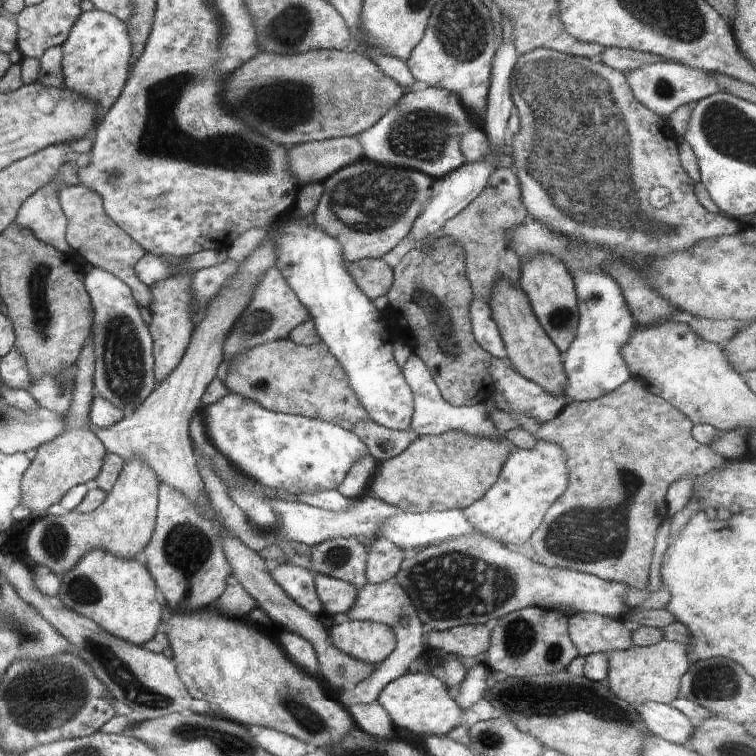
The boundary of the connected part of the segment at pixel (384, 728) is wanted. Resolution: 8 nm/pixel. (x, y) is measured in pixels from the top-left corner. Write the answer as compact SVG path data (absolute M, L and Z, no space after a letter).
M377 700L370 703L350 704L347 708L354 724L374 738L390 740L395 736L394 724L388 712L380 706Z

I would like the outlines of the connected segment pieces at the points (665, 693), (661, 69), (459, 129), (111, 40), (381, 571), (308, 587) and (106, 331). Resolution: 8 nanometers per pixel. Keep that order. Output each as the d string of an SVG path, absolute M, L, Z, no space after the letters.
M662 639L658 644L639 647L632 645L626 650L613 650L608 653L608 688L614 696L639 705L645 702L671 705L680 697L680 681L690 666L687 645Z
M658 60L652 64L644 64L636 70L626 72L626 80L634 94L634 98L640 104L646 106L650 112L668 119L672 112L684 104L694 104L711 94L722 92L720 82L714 80L714 73L690 68L682 63L674 61Z
M414 84L412 92L402 96L378 122L357 135L362 146L363 158L384 166L408 168L428 174L432 179L442 179L449 172L460 168L465 161L460 152L460 138L468 130L478 129L468 120L460 98L444 88Z
M93 9L80 15L63 48L63 75L65 90L96 104L96 120L100 124L109 108L114 106L129 77L132 41L127 25L108 12Z
M384 537L372 540L366 550L366 580L370 584L395 578L400 570L404 552Z
M265 560L266 568L274 582L284 590L284 594L310 616L322 617L323 606L315 588L315 576L309 569L290 562L278 564L276 560Z
M91 267L85 272L84 284L92 303L90 336L94 344L93 384L98 396L130 414L144 402L156 385L154 378L153 338L141 317L130 286L108 270Z

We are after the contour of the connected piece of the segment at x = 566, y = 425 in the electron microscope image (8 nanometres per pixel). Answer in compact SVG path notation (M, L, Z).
M632 378L598 400L580 402L566 396L564 410L534 434L537 440L558 444L566 452L570 474L566 492L548 508L542 524L529 538L534 558L550 568L593 574L646 592L656 530L669 516L666 495L670 484L682 476L706 475L725 463L708 445L694 440L692 428L693 422L688 416Z

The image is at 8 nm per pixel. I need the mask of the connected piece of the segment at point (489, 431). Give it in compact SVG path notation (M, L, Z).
M413 352L410 353L401 371L408 386L411 388L414 401L410 428L416 432L418 436L440 436L440 434L446 434L446 432L450 432L450 430L458 430L458 432L466 432L466 434L472 434L472 436L484 436L484 438L498 440L498 437L493 437L493 434L498 435L499 432L489 419L489 412L496 409L496 402L491 399L493 396L490 396L486 402L480 402L480 404L474 404L474 406L447 406L442 401L430 370L426 368L426 364L422 362L422 358L418 358L417 354Z

